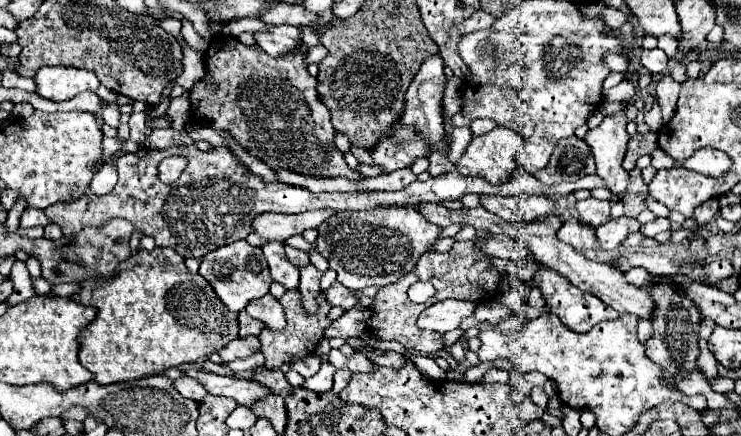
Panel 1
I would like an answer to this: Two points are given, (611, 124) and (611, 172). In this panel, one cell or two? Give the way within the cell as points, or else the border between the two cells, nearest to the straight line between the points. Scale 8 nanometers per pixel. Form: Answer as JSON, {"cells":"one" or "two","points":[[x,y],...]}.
{"cells":"one","points":[[613,172]]}

